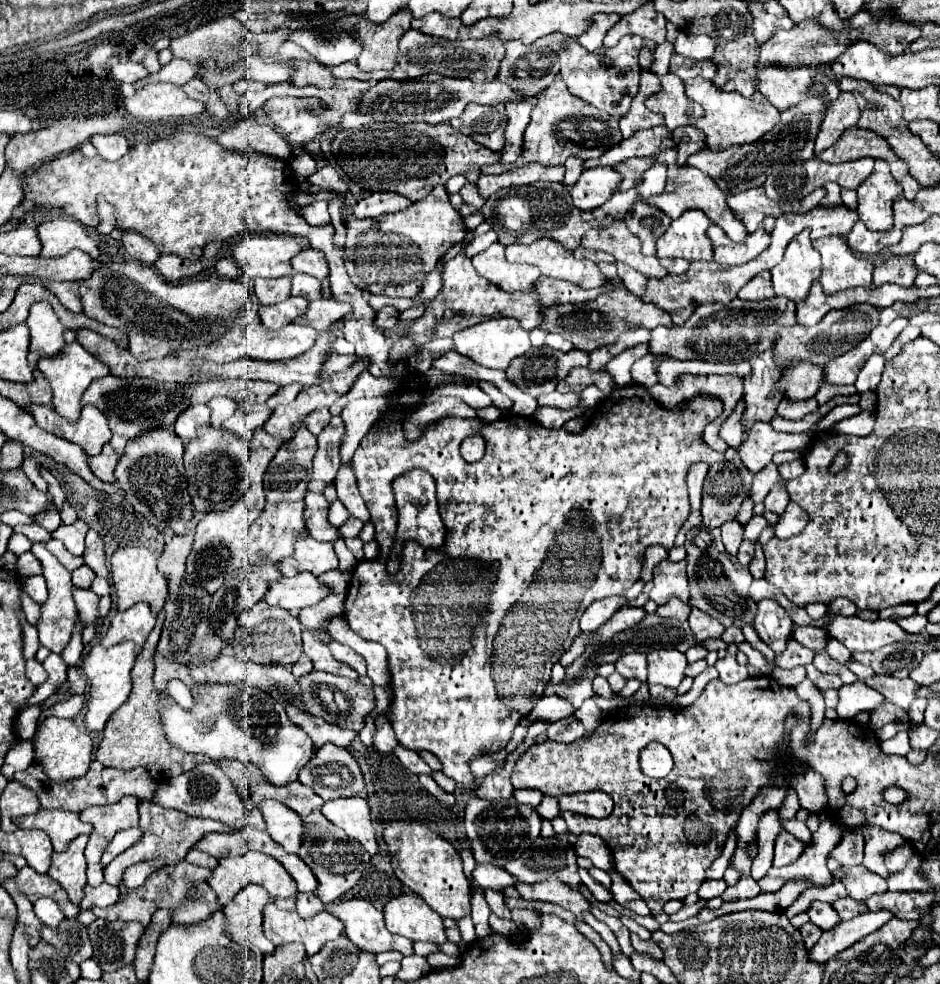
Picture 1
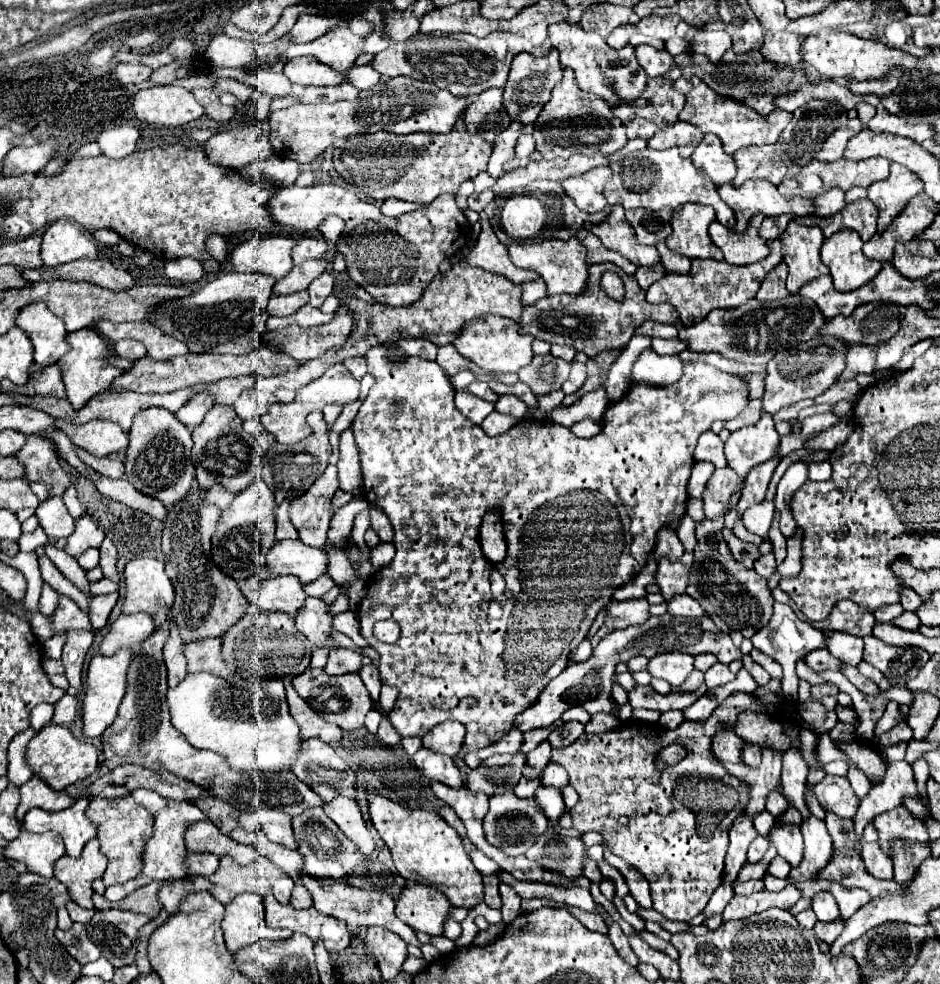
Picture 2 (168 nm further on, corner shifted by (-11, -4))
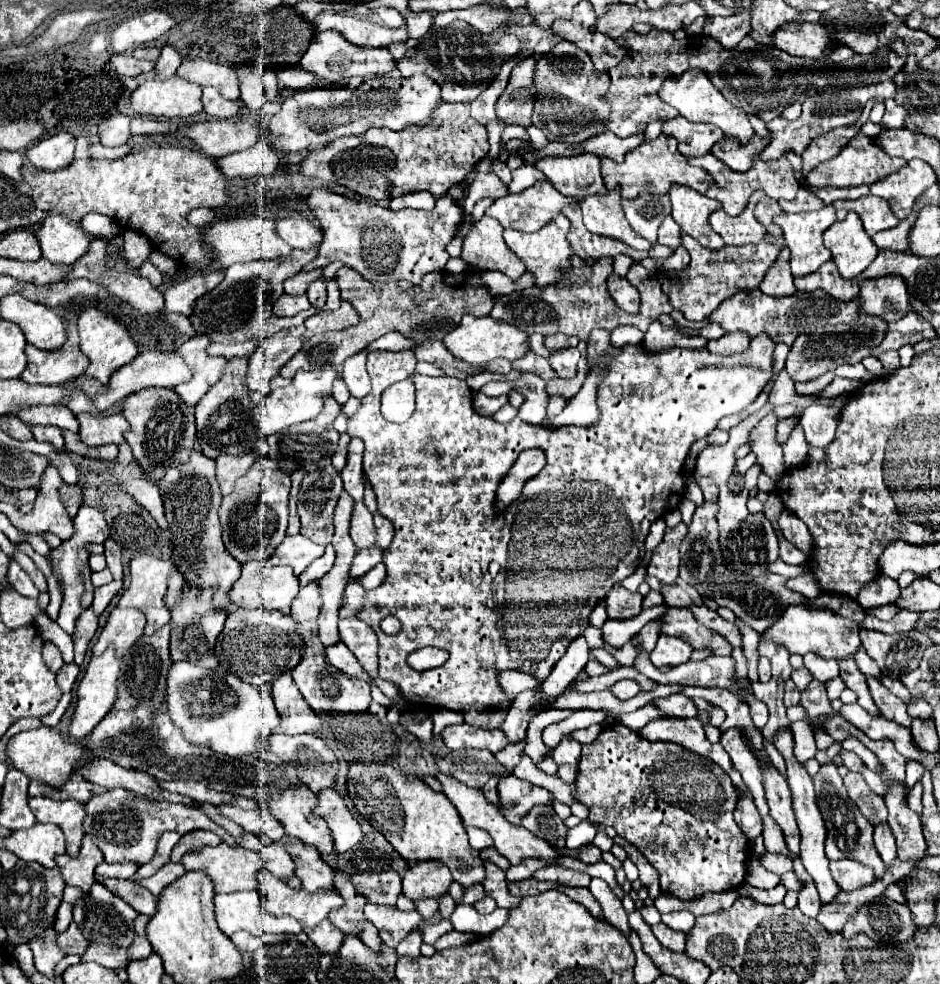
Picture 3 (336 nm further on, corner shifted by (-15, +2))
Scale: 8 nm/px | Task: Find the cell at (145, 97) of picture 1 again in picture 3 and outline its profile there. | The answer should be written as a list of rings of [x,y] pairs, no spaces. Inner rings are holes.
[[[177,74],[167,80],[147,80],[131,94],[131,106],[141,116],[181,120],[203,110],[201,86]]]

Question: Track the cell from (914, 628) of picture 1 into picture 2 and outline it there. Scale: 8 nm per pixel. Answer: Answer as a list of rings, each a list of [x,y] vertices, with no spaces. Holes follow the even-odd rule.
[[[903,612],[899,618],[893,620],[893,624],[899,626],[899,628],[903,628],[903,630],[917,630],[917,626],[921,622],[919,622],[919,618],[913,612]]]

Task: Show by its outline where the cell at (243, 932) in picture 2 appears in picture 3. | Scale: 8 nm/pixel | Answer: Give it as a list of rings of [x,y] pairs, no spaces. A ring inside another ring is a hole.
[[[257,890],[217,894],[215,914],[217,914],[217,924],[225,936],[233,936],[239,930],[251,932],[255,936],[263,932],[283,932],[283,934],[301,932],[299,922],[295,922],[293,918],[269,916],[261,906]]]

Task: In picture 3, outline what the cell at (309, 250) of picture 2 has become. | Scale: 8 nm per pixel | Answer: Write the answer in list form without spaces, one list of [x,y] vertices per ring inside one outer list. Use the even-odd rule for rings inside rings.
[[[281,218],[277,220],[277,232],[291,248],[299,250],[311,250],[323,240],[323,230],[305,218]]]

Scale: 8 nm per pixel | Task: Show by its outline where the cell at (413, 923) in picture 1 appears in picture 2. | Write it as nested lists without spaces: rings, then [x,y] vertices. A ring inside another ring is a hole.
[[[407,882],[397,898],[397,916],[413,930],[429,936],[443,934],[443,922],[449,914],[451,902],[435,886],[423,882]]]

